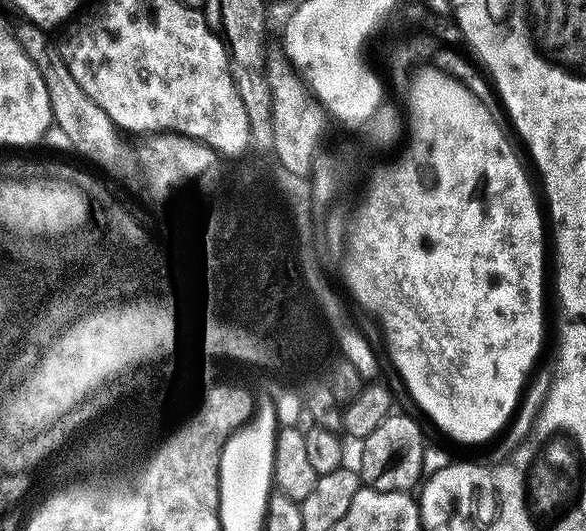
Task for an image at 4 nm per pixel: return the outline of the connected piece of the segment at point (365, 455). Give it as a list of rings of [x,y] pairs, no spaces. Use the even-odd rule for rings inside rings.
[[[391,413],[360,444],[361,467],[359,474],[361,482],[366,487],[373,487],[376,491],[403,491],[412,492],[422,482],[423,453],[427,440],[421,436],[421,427],[409,415]],[[418,482],[418,483],[417,483]],[[417,483],[417,484],[416,484]]]

